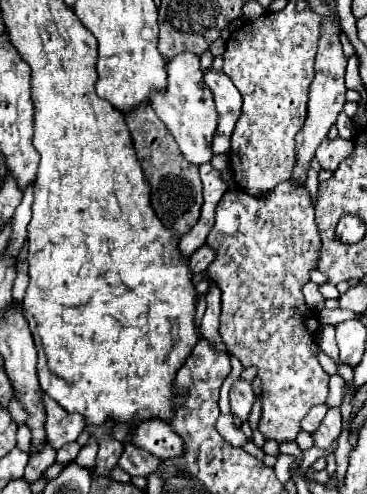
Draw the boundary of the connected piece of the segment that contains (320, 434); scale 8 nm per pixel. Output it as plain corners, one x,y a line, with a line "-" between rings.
331,407
325,415
325,419
321,421
319,429
313,433
313,441
315,441
315,447
319,449
329,449
331,443
337,439
341,431
341,413
337,407

